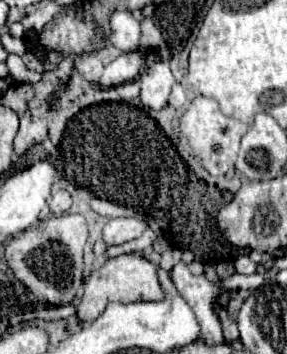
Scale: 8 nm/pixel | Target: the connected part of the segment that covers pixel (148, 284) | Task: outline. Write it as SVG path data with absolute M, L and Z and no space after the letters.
M135 252L121 254L117 258L109 258L101 268L93 270L91 276L85 280L85 292L77 306L77 318L81 322L95 320L103 312L103 308L107 308L107 304L111 302L123 302L123 304L139 302L139 300L157 302L163 298L165 298L165 292L157 278L157 266L141 254L135 254Z

